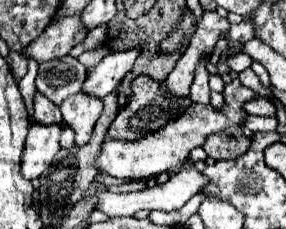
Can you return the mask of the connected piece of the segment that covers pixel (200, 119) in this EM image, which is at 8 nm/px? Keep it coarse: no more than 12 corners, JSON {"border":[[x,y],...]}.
{"border":[[237,78],[225,106],[191,104],[141,140],[105,138],[97,170],[147,180],[177,172],[213,132],[243,126],[255,93]]}

